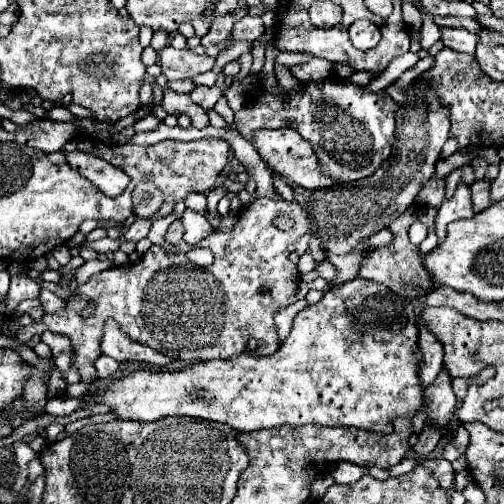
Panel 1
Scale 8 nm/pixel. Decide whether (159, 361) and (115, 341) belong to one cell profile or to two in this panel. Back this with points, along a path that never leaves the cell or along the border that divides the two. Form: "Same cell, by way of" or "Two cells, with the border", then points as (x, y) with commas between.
Same cell, by way of (139, 349)

